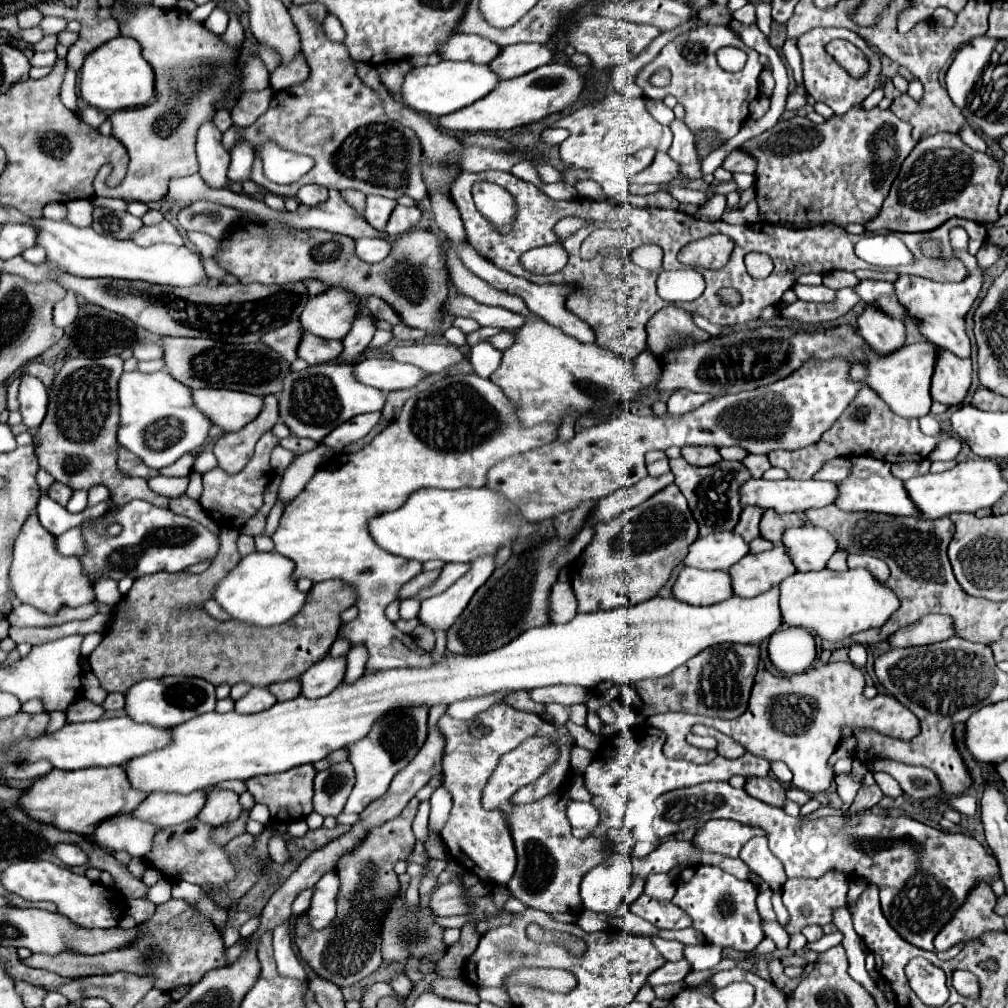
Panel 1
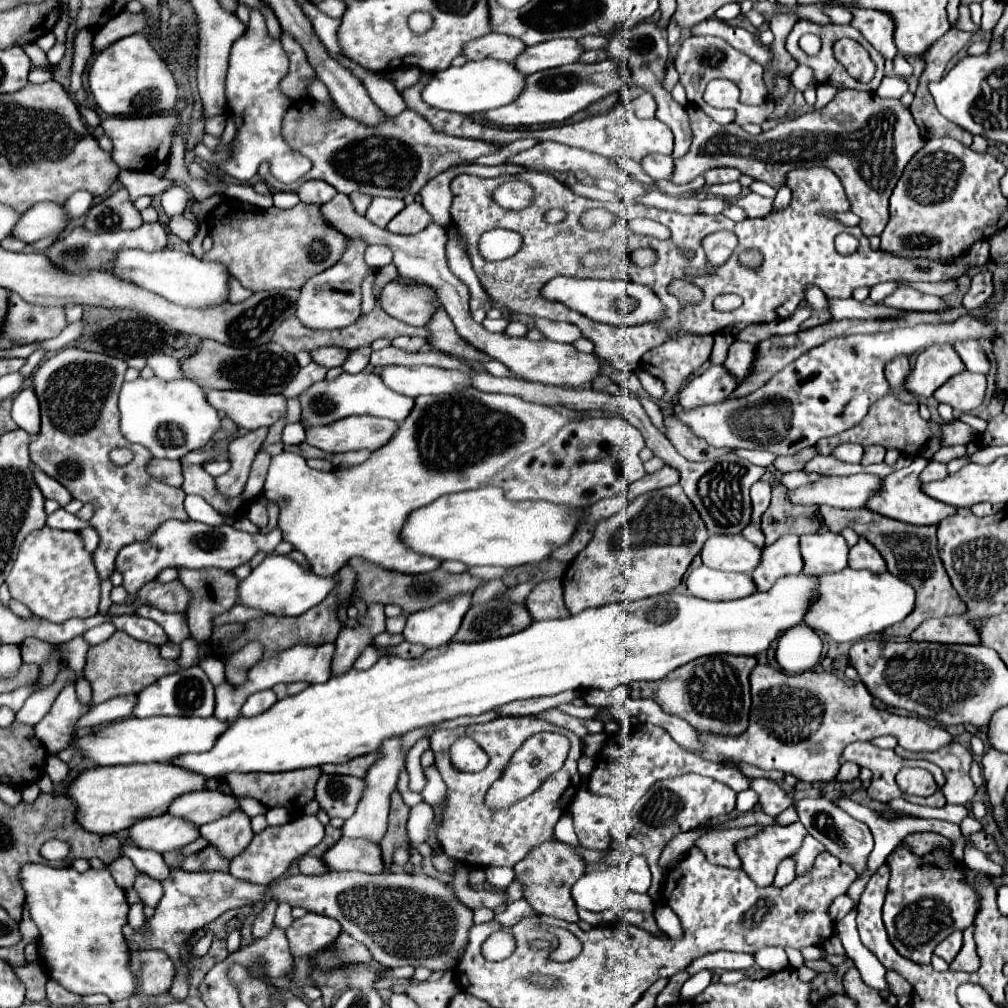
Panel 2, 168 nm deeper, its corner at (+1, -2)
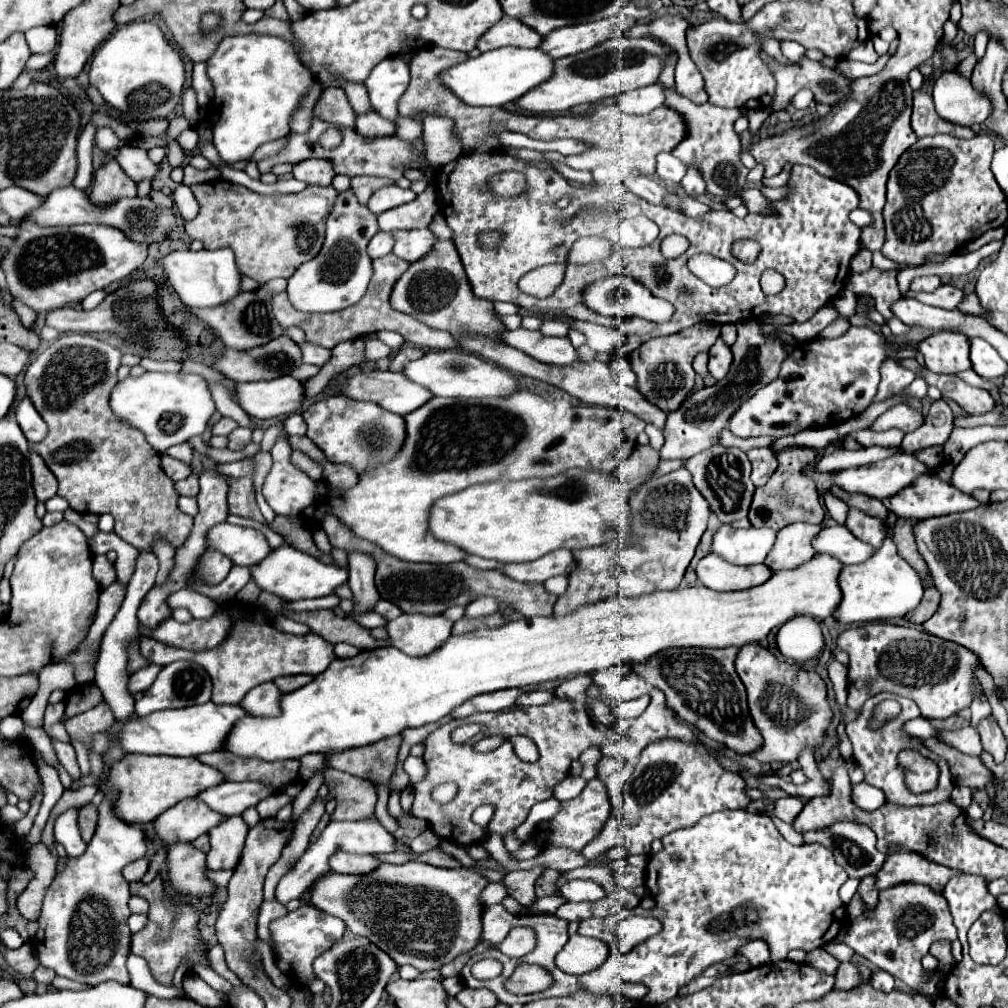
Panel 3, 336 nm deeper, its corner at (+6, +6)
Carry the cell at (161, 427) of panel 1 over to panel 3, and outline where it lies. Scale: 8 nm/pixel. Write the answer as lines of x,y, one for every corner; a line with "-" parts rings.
146,372
140,378
128,376
124,382
116,384
110,406
132,428
144,432
146,440
158,452
164,452
174,444
182,444
190,436
202,434
216,410
208,382
200,374
182,372

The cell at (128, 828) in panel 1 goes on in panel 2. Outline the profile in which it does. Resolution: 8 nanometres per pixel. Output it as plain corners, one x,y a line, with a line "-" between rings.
163,814
135,822
129,830
129,842
143,850
155,850
159,854
181,848
199,838
199,826
187,824
175,816

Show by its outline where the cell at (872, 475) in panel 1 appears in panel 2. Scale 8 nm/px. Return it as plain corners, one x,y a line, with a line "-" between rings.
919,456
919,458
915,458
911,462
911,466
885,476
879,492
867,500
865,508
873,510
873,512
879,512
879,514
883,514
887,518
907,522
907,524
937,524
943,518
951,516
951,512
955,512
955,508
947,508
947,504
939,504
937,500
931,500
929,496
923,496
921,482
919,482
919,472
925,466
927,466
927,460
923,456

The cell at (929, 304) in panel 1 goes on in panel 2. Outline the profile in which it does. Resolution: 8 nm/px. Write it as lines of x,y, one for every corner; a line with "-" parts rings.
955,342
953,348
959,354
959,358
963,360
967,370
981,372
981,374
985,374
989,370
989,360
987,360
985,352
981,348
975,348
973,342

